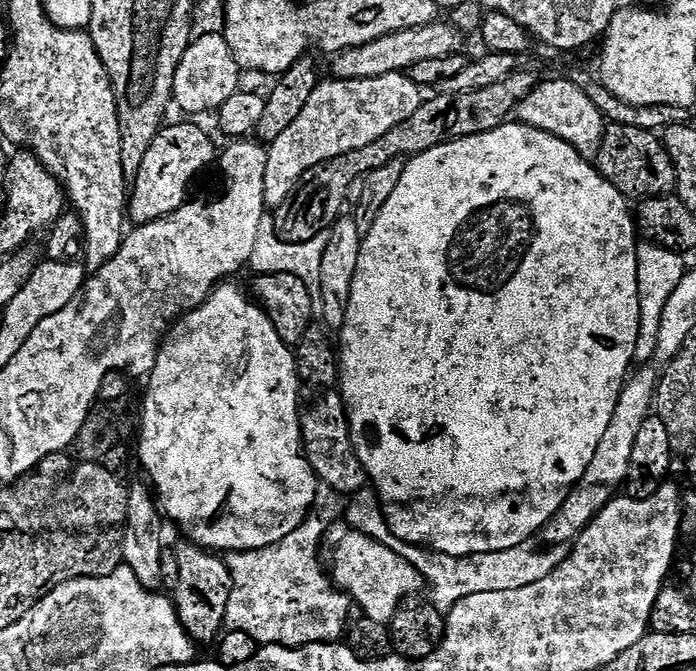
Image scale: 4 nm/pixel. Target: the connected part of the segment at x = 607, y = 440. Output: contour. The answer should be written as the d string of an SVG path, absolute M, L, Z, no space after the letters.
M652 366L641 367L644 369L637 376L635 373L625 383L623 390L620 392L618 404L615 406L614 414L611 415L610 425L606 428L605 433L602 434L601 441L598 442L593 461L590 462L580 481L573 486L572 491L568 494L571 500L584 500L582 504L588 508L586 516L593 517L599 514L621 491L627 481L631 451L634 450L635 438L642 428L642 422L647 420L653 411L656 399L658 372L648 367Z

